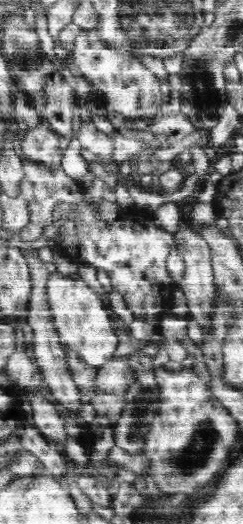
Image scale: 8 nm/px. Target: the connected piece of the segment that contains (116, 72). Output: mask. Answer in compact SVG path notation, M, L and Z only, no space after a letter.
M81 28L75 37L71 55L81 75L103 93L105 107L122 113L126 120L141 117L150 120L165 108L167 90L161 85L164 82L159 81L139 58L105 46L95 29Z

